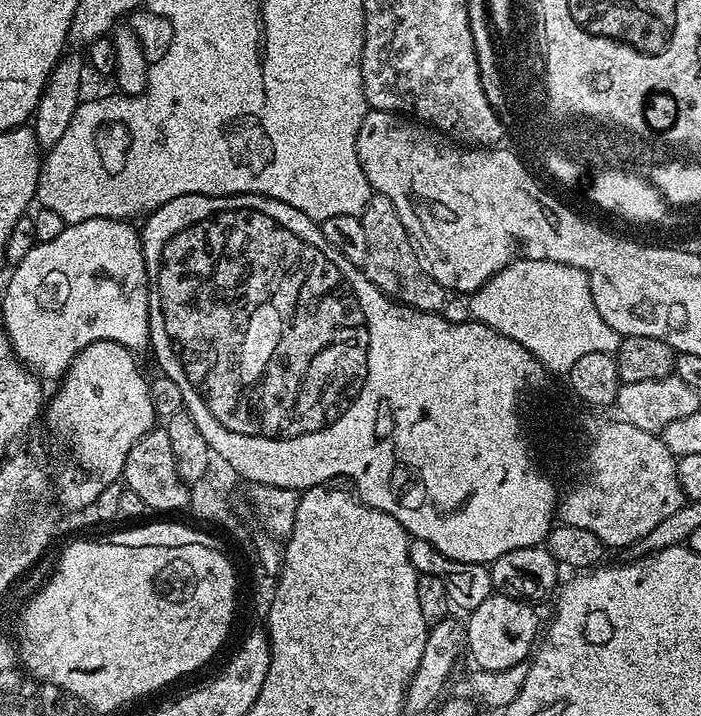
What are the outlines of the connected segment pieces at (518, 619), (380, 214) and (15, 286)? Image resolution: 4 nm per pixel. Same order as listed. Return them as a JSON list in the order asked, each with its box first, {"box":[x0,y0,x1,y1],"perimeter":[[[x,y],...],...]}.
[{"box":[466,594,538,671],"perimeter":[[[493,594],[467,613],[466,652],[472,655],[479,671],[510,670],[510,666],[518,666],[518,662],[528,660],[533,655],[538,632],[536,636],[536,612],[528,604],[531,603],[515,596]]]},{"box":[360,194,446,313],"perimeter":[[[373,194],[360,216],[362,226],[366,226],[366,262],[364,273],[385,292],[389,300],[404,304],[407,308],[417,308],[419,312],[443,313],[446,289],[428,273],[427,267],[418,255],[418,249],[411,236],[398,218],[398,210],[390,198]]]},{"box":[2,218,152,377],"perimeter":[[[90,218],[86,222],[67,225],[58,238],[37,242],[30,254],[11,269],[2,323],[21,364],[37,377],[59,377],[67,372],[77,354],[99,340],[118,342],[129,350],[149,347],[152,293],[140,232],[128,224],[131,223],[127,219]]]}]

